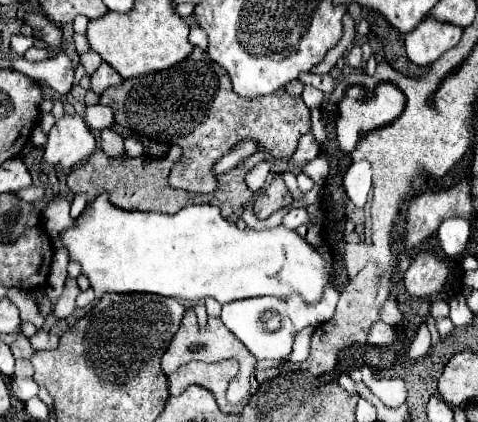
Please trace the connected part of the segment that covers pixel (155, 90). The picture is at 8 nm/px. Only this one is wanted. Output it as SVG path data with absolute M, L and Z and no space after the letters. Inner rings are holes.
M199 47L193 49L193 53L177 63L171 69L125 79L117 87L109 87L101 93L101 105L107 105L113 109L115 123L121 127L131 129L139 137L147 137L151 141L159 143L175 143L183 149L183 159L178 161L169 174L169 185L175 189L195 191L195 193L213 193L215 191L215 175L211 173L211 167L217 159L227 155L233 147L237 147L245 139L253 139L261 149L269 151L275 159L289 161L293 157L293 151L297 149L297 141L301 135L311 131L311 117L309 109L303 103L301 97L293 97L285 91L285 87L277 89L271 95L261 95L255 99L239 97L233 87L227 71L217 65L205 51ZM195 174L203 176L203 181L195 181Z

